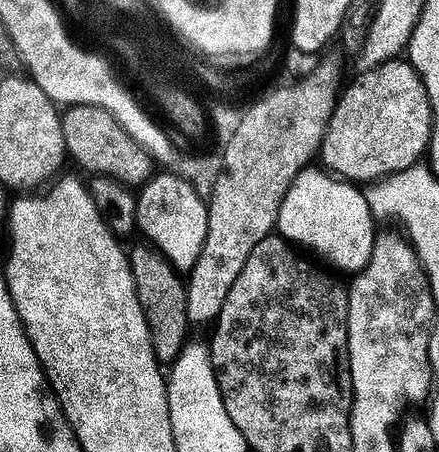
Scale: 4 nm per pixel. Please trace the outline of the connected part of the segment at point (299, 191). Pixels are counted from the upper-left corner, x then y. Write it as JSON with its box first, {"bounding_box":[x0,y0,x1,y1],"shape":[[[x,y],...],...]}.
{"bounding_box":[276,166,377,274],"shape":[[[309,166],[293,181],[281,206],[276,230],[287,241],[312,248],[334,267],[359,274],[365,270],[377,247],[374,222],[373,206],[357,185],[336,179],[321,167]]]}

